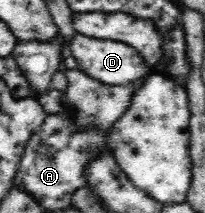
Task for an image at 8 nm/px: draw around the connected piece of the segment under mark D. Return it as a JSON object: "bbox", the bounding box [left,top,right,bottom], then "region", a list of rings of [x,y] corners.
{"bbox":[67,34,152,85],"region":[[[76,34],[74,40],[70,41],[67,54],[74,57],[78,69],[105,85],[125,85],[138,78],[146,77],[152,71],[146,68],[144,58],[124,42],[96,40],[96,38],[86,38],[82,34]]]}

